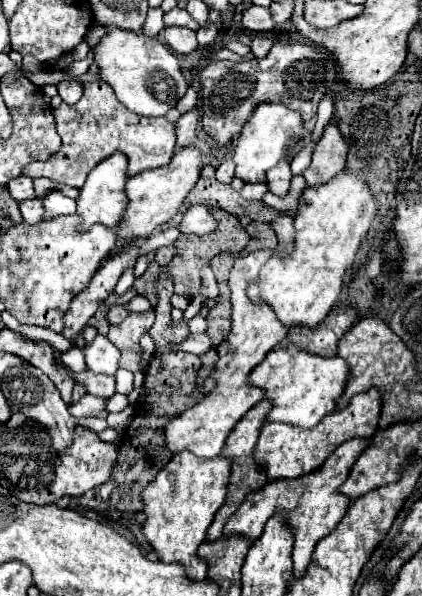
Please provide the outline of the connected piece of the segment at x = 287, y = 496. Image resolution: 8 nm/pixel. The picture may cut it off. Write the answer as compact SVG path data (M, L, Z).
M354 438L344 444L340 444L324 462L322 468L304 474L294 480L276 480L268 482L264 488L258 492L248 494L244 504L236 510L236 514L226 522L224 526L224 536L230 538L234 534L244 536L250 542L256 542L264 530L264 524L268 518L272 518L276 512L282 512L286 518L286 524L294 536L294 576L300 578L304 570L308 568L312 550L316 548L316 542L324 536L328 536L344 518L350 500L342 494L338 494L338 486L348 478L352 464L358 460L362 450L370 444L370 440L364 438Z

